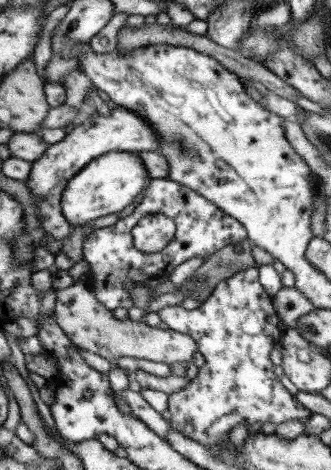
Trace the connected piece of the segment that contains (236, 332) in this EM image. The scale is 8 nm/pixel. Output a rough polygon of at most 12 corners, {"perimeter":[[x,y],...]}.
{"perimeter":[[257,267],[163,306],[204,364],[167,397],[175,433],[307,421],[273,373],[284,331]]}

